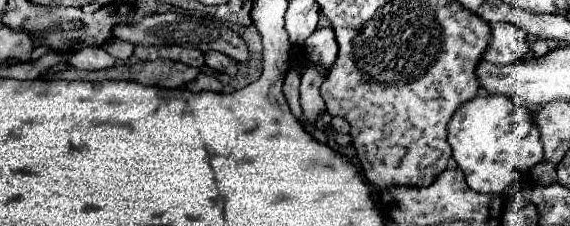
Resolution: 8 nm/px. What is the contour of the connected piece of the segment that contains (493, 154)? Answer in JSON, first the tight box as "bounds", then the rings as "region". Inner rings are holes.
{"bounds":[447,96,543,194],"region":[[[477,96],[465,102],[447,124],[447,142],[469,188],[481,194],[501,194],[511,182],[543,160],[539,128],[533,116],[515,106],[509,96]]]}

